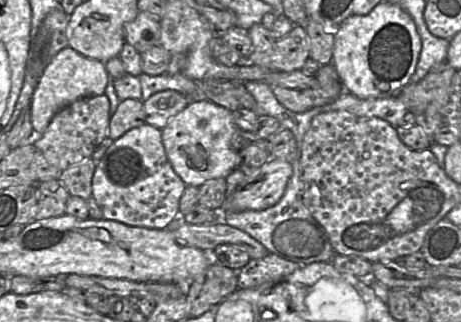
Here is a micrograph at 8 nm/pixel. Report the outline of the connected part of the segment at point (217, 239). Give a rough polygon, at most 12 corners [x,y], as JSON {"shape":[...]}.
{"shape":[[178,216],[167,228],[178,244],[213,253],[236,245],[253,259],[269,251],[221,220],[191,225]]}

